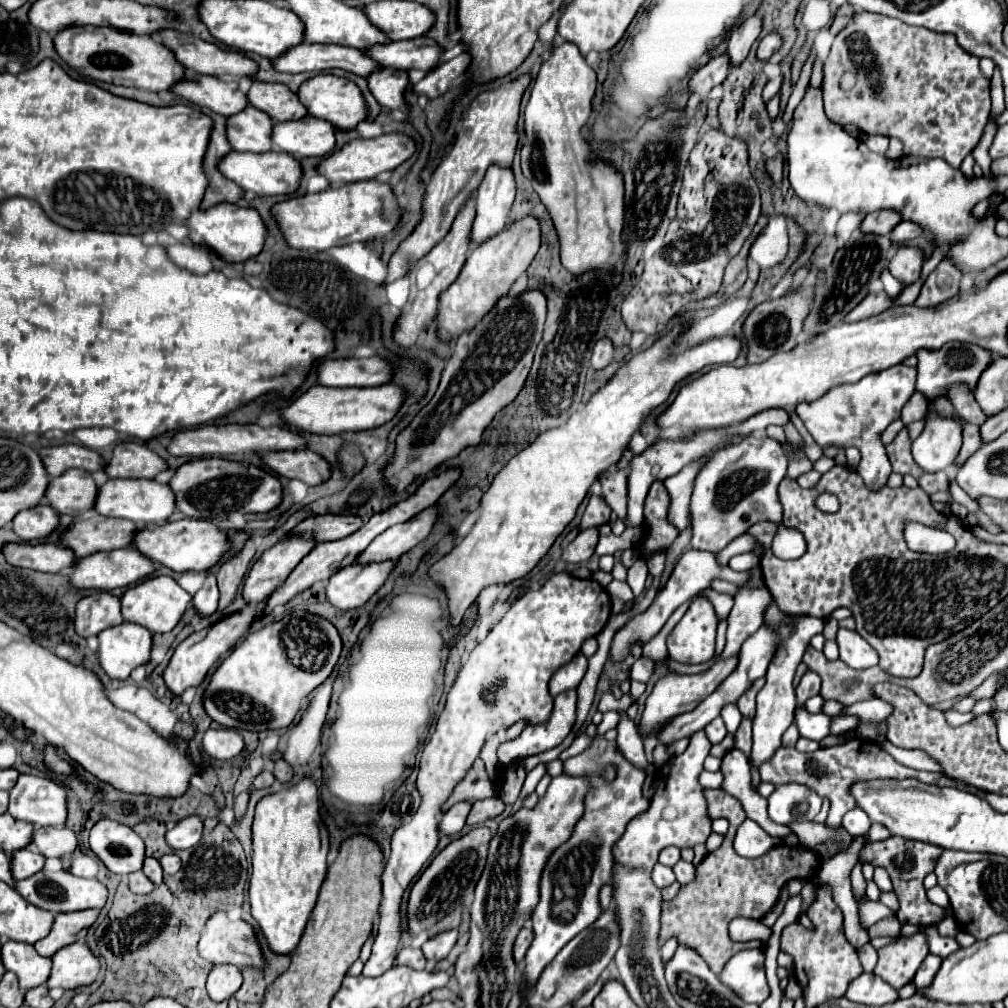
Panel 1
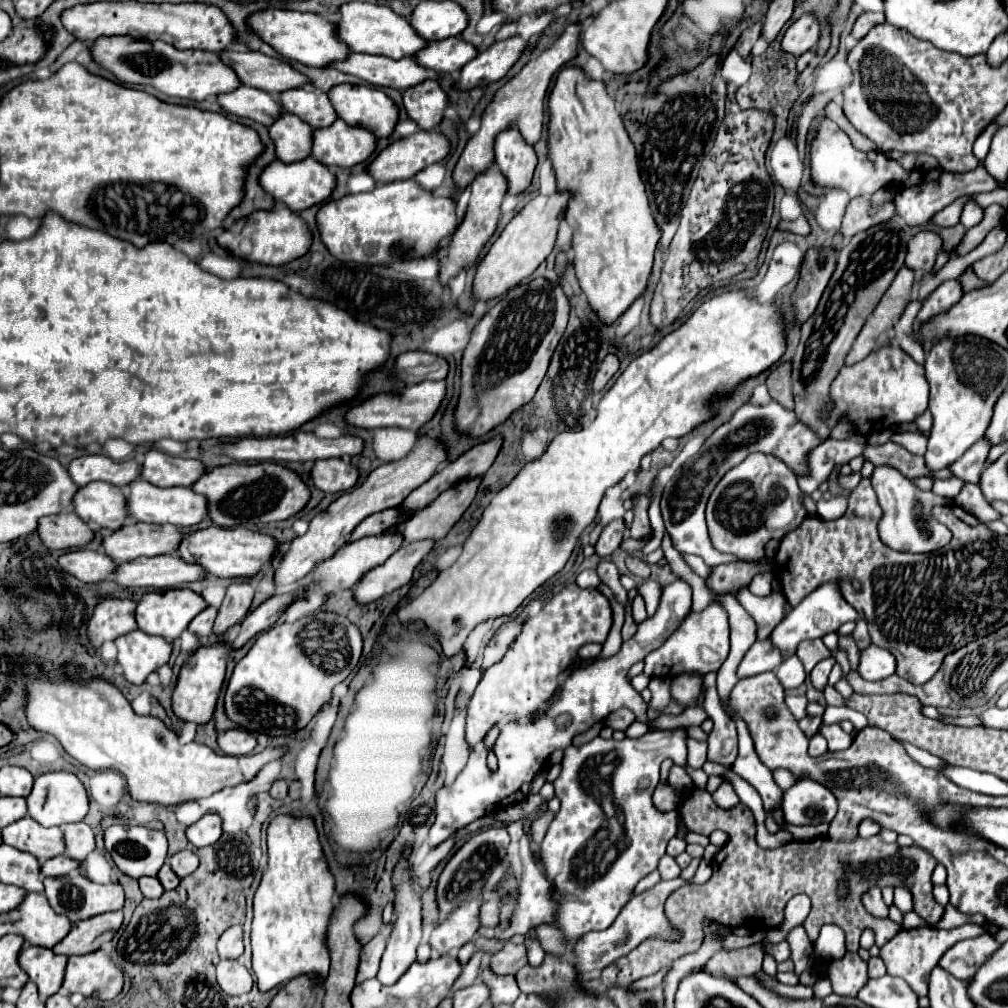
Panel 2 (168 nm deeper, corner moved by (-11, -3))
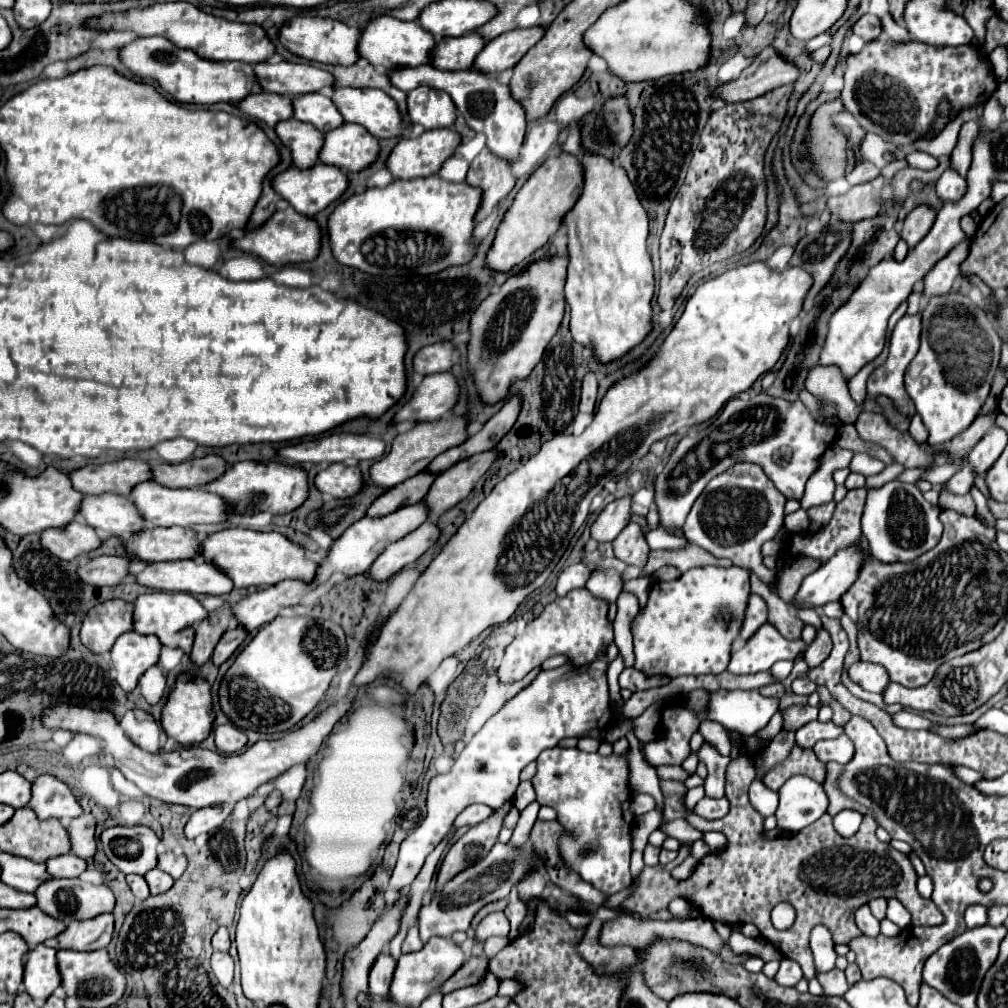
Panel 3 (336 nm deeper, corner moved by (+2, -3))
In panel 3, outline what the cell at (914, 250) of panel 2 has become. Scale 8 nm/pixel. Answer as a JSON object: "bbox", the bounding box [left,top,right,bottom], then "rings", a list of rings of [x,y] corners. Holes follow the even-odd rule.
{"bbox":[900,206,936,248],"rings":[[[918,206],[916,210],[912,210],[906,216],[900,238],[908,244],[908,248],[916,246],[928,234],[928,230],[934,224],[934,218],[936,218],[936,212],[930,210],[930,208],[926,208],[926,206]]]}

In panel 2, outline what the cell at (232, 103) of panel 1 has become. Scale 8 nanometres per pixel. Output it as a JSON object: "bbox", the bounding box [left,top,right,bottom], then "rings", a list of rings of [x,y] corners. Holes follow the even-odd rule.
{"bbox":[217,86,283,126],"rings":[[[241,86],[229,94],[223,94],[217,98],[217,102],[229,114],[251,118],[265,126],[271,126],[279,118],[279,114],[283,114],[283,106],[277,96],[251,86]]]}

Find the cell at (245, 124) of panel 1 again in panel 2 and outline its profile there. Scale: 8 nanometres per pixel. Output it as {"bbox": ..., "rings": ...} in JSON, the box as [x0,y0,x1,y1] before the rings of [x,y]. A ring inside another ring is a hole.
{"bbox":[269,114,313,162],"rings":[[[281,114],[269,128],[277,158],[283,162],[299,162],[311,156],[313,128],[295,114]]]}

